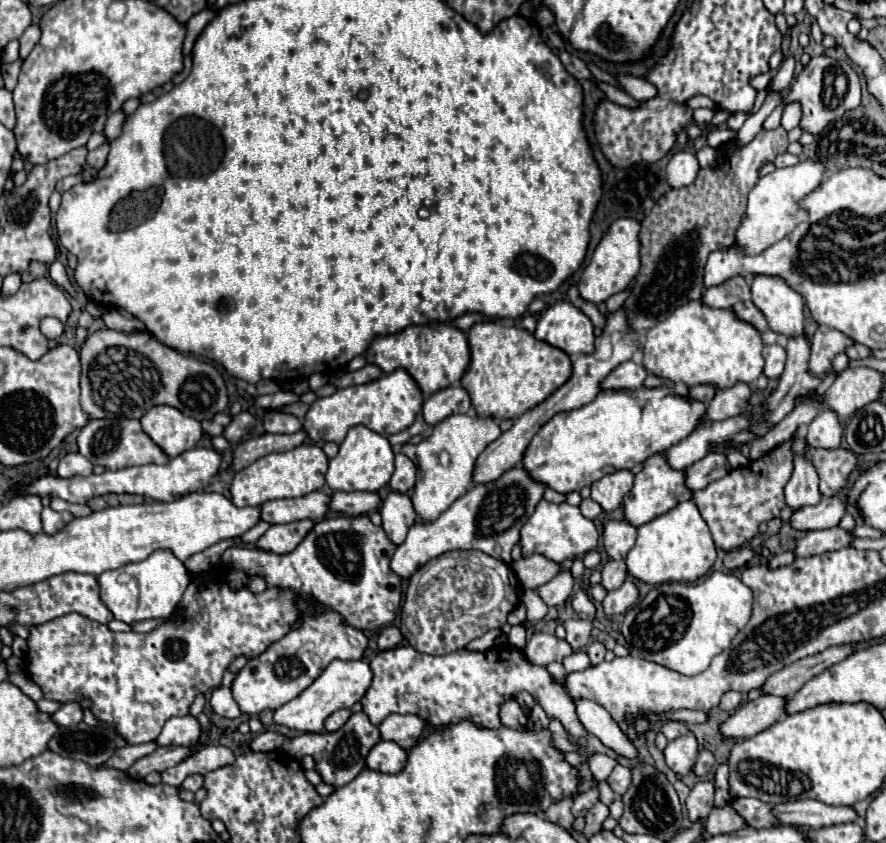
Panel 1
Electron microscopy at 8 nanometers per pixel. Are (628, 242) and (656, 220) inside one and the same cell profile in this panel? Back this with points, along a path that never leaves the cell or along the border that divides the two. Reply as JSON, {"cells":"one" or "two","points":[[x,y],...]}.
{"cells":"two","points":[[629,287],[632,280],[638,275],[641,266],[641,256],[639,255],[641,250],[641,243],[639,243],[641,221]]}

